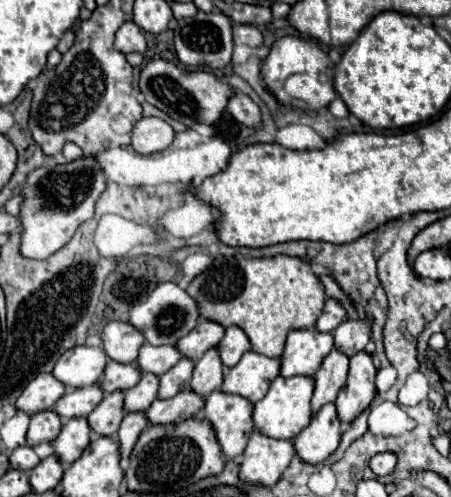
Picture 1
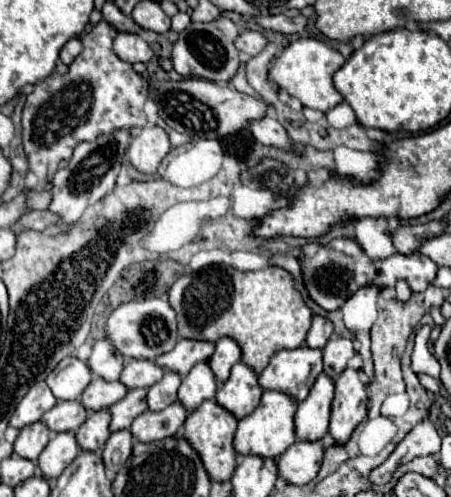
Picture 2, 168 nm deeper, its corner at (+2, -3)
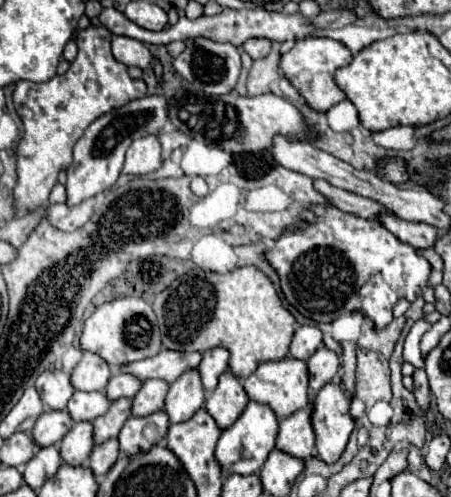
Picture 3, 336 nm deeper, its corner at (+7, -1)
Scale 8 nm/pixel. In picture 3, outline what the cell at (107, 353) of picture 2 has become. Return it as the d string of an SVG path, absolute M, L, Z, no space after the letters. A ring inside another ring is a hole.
M83 353L81 363L71 373L71 385L77 391L105 391L111 377L109 365L93 353Z

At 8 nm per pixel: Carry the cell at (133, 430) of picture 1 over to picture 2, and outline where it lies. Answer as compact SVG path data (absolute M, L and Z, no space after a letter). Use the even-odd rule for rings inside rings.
M128 429L114 431L110 435L110 439L106 441L106 447L104 447L104 453L102 453L106 473L108 473L110 479L114 479L118 469L126 463L126 459L130 457L130 451L132 451L132 433Z

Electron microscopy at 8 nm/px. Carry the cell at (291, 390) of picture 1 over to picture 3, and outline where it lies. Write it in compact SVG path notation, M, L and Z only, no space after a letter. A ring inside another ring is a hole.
M249 401L245 411L241 413L241 417L229 429L225 429L219 437L219 443L215 449L215 459L217 459L223 475L233 475L233 473L253 475L253 473L257 473L263 467L269 451L275 447L277 427L279 427L279 421L273 415L273 411L269 411L269 407Z

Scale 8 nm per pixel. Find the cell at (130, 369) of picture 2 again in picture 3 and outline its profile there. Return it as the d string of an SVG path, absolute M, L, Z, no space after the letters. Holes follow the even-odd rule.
M113 375L107 383L107 389L105 389L105 395L109 401L115 401L115 399L121 399L121 397L127 397L127 399L133 399L135 393L141 389L141 381L139 379L133 379L133 375Z

